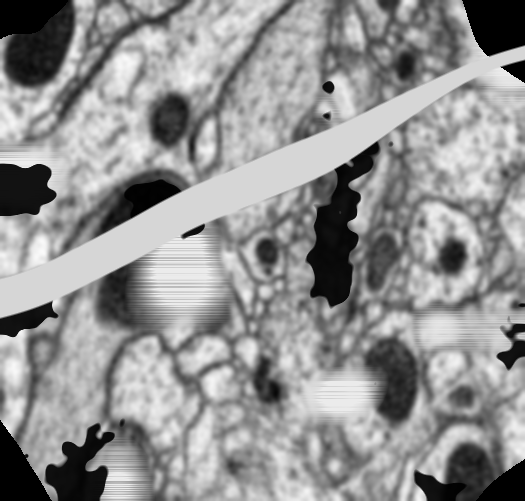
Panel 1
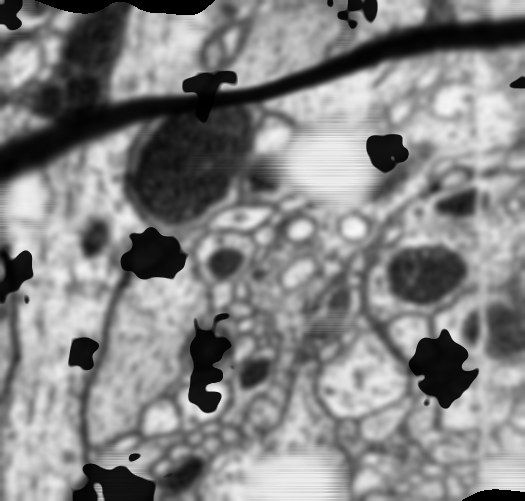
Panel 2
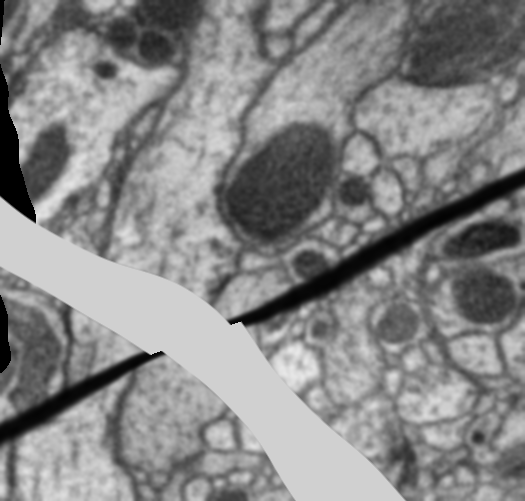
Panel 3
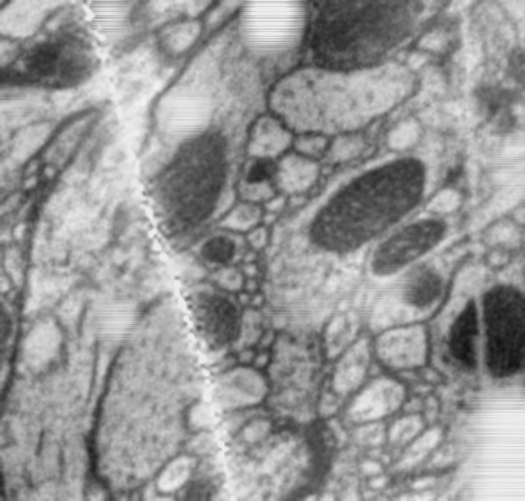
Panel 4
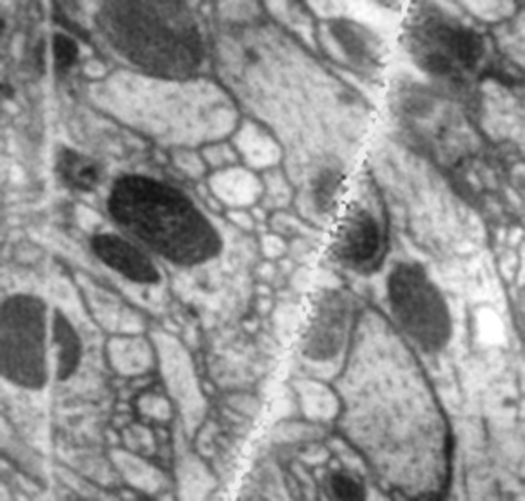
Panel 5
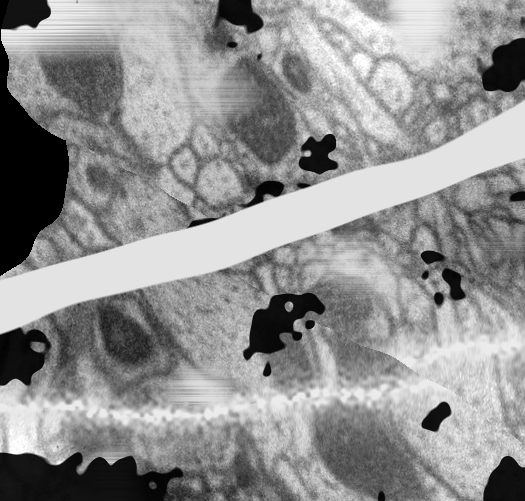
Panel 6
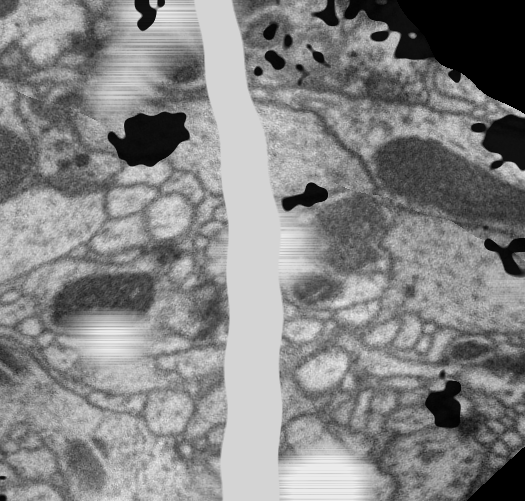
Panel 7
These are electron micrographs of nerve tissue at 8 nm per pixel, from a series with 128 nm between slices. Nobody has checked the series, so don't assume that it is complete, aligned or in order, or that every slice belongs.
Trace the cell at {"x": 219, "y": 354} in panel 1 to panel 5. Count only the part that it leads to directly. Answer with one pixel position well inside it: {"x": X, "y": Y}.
{"x": 236, "y": 186}

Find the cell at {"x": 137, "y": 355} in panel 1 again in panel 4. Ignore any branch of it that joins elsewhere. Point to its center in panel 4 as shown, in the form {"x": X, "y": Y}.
{"x": 313, "y": 100}

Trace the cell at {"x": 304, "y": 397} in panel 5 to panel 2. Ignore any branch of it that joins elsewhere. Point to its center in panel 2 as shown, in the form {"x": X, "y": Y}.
{"x": 163, "y": 418}

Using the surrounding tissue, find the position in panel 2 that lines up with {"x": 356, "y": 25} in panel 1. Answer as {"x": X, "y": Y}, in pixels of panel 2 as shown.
{"x": 135, "y": 440}

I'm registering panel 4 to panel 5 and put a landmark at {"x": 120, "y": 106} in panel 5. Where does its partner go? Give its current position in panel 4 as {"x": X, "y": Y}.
{"x": 397, "y": 98}

